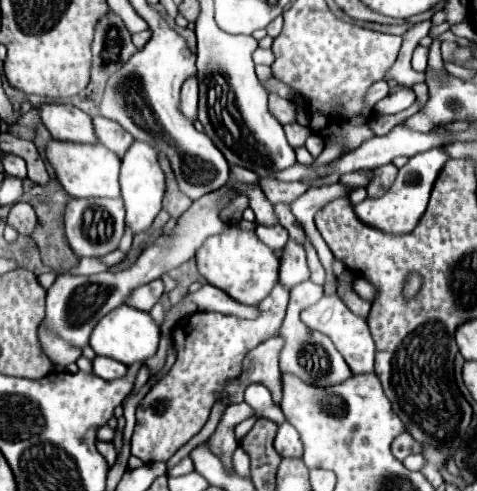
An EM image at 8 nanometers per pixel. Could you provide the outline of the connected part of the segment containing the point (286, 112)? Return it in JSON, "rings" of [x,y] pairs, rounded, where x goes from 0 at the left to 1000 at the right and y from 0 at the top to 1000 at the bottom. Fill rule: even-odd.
{"rings":[[[564,191],[562,222],[591,255],[616,246],[621,226],[616,226],[616,210],[610,204],[593,202],[577,191]]]}

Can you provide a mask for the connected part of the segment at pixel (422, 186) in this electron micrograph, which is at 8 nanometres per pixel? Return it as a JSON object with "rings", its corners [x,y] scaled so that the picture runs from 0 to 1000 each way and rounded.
{"rings":[[[914,299],[914,303],[901,303],[901,308],[860,320],[860,328],[839,344],[826,377],[797,405],[763,405],[755,418],[742,422],[746,442],[759,454],[784,458],[788,466],[801,466],[805,475],[818,475],[818,479],[851,479],[851,475],[868,470],[876,446],[893,430],[906,373],[914,369],[922,344],[931,340],[931,332],[939,324],[943,320],[927,308],[927,299]]]}

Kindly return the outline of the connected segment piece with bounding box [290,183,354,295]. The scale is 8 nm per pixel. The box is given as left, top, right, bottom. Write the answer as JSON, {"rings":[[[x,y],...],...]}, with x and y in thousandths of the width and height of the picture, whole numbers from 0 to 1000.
{"rings":[[[717,373],[679,377],[679,381],[654,381],[654,385],[646,385],[637,397],[629,397],[608,418],[612,434],[633,454],[633,462],[642,470],[642,483],[654,491],[654,499],[658,499],[658,507],[662,507],[675,540],[679,540],[683,552],[681,601],[698,601],[706,591],[706,568],[698,556],[700,519],[692,515],[692,507],[683,503],[683,495],[671,487],[671,475],[658,462],[658,438],[662,438],[662,430],[671,430],[692,409],[700,409],[709,401],[730,401],[738,389],[742,389],[742,381],[725,381]]]}

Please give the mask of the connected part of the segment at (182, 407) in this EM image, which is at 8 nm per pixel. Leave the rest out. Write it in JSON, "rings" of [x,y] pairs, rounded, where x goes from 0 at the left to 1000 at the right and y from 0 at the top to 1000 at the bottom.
{"rings":[[[583,576],[570,597],[541,621],[545,646],[532,654],[423,633],[377,650],[361,670],[369,735],[356,756],[306,800],[285,833],[277,927],[298,935],[302,943],[352,939],[382,906],[390,906],[436,857],[440,833],[470,784],[503,768],[516,719],[541,707],[549,695],[583,682],[600,621],[604,597]]]}

